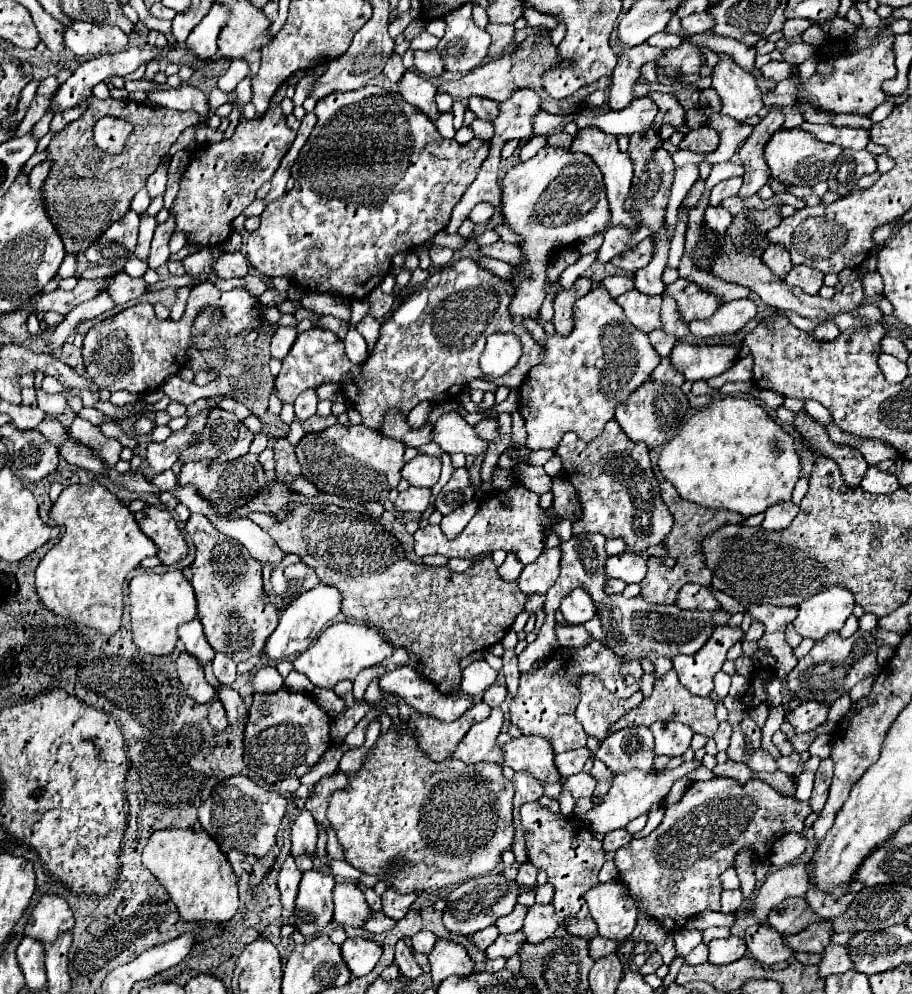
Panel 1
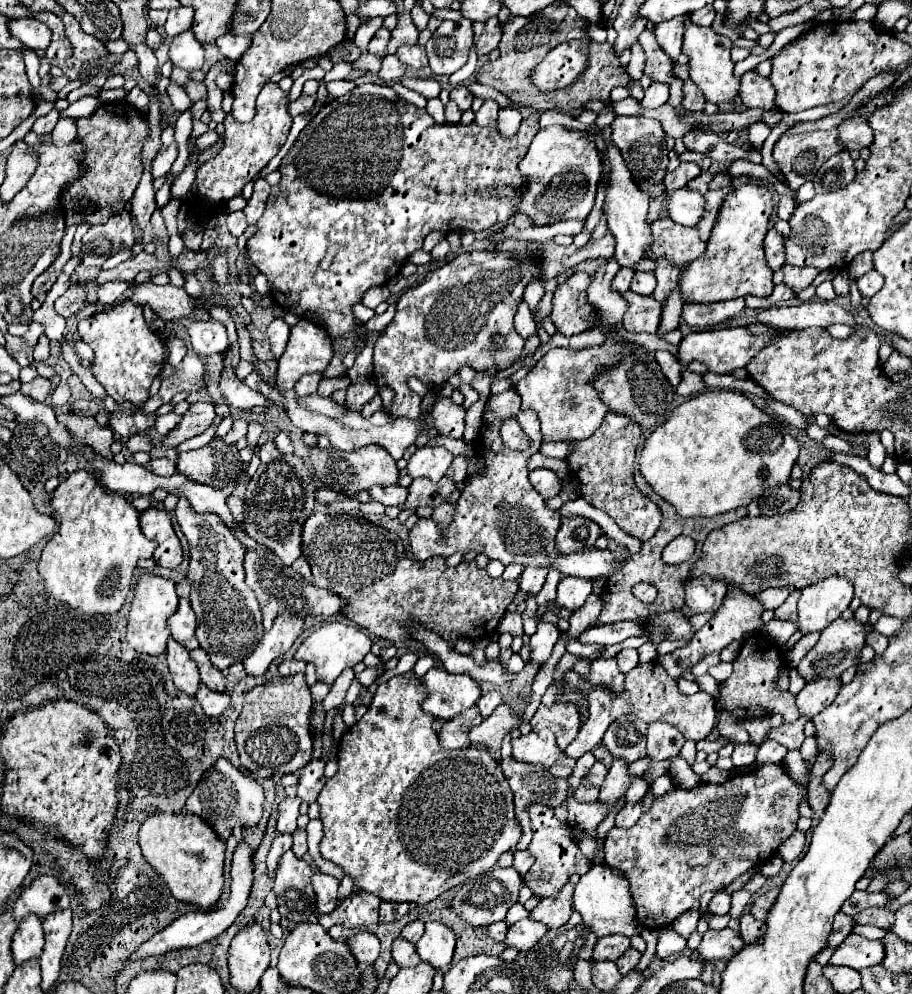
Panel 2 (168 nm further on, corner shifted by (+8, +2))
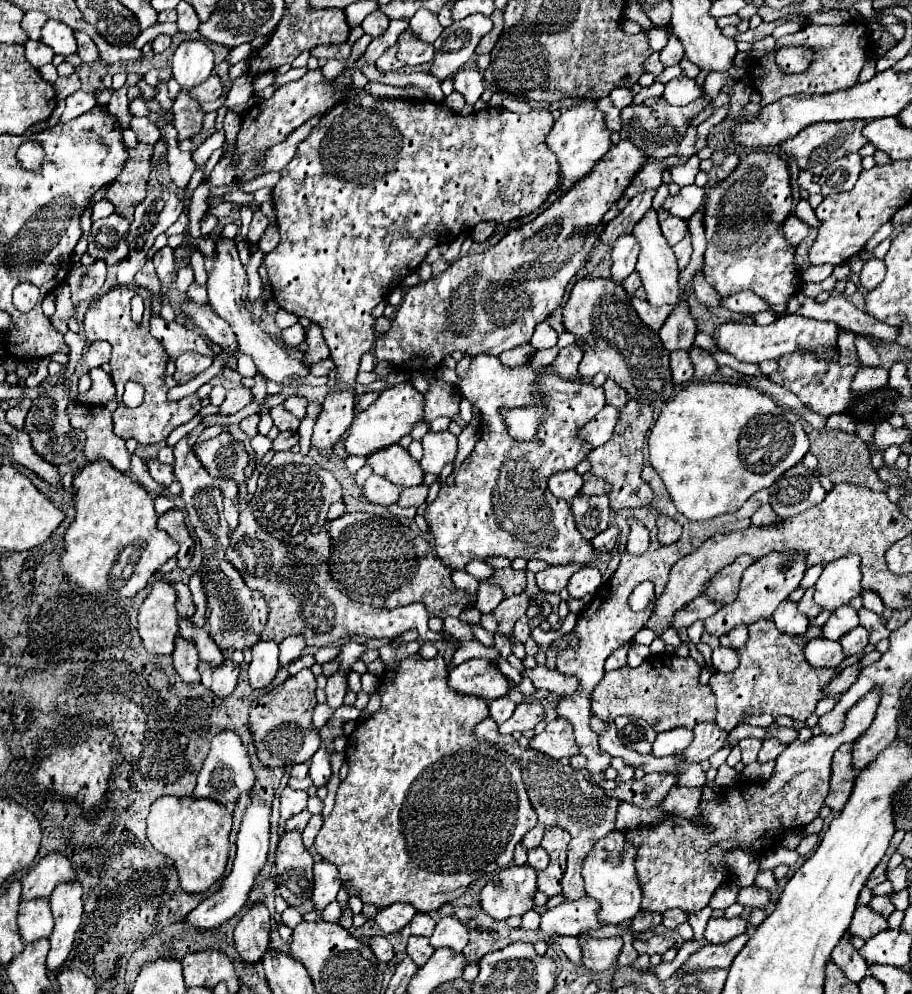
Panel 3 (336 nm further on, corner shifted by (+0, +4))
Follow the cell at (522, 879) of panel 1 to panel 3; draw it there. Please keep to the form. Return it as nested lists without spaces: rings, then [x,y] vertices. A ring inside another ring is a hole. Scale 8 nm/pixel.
[[[534,847],[528,851],[528,865],[536,871],[542,871],[548,865],[548,853],[542,847]]]

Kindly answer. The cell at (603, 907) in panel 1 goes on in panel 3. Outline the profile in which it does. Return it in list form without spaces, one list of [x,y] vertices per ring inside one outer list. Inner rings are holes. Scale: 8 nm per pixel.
[[[618,829],[602,837],[602,841],[596,841],[592,853],[588,853],[588,857],[584,859],[584,867],[582,867],[582,877],[586,883],[584,887],[588,897],[596,897],[600,901],[598,917],[604,923],[618,925],[626,919],[632,919],[640,911],[642,895],[640,895],[640,881],[634,867],[634,859],[636,859],[636,847],[628,845],[628,841],[624,841],[624,831]]]

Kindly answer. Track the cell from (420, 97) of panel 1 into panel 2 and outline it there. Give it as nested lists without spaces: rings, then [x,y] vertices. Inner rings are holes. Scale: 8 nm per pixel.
[[[386,55],[386,59],[382,59],[382,67],[378,75],[384,79],[384,83],[400,81],[406,75],[406,67],[404,63],[400,63],[400,59],[396,59],[396,55]]]

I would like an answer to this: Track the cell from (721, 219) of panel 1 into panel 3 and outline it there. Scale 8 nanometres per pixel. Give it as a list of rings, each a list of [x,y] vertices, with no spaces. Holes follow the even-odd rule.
[[[688,185],[682,187],[676,195],[668,195],[664,201],[664,209],[680,219],[690,219],[698,207],[702,205],[702,197],[704,197],[704,189],[696,187],[696,185]]]

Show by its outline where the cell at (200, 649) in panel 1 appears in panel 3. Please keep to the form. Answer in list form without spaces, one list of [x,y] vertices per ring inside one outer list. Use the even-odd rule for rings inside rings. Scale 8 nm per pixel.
[[[176,583],[174,585],[176,589],[176,595],[178,595],[178,601],[176,601],[176,609],[182,617],[192,617],[196,607],[194,607],[194,601],[192,601],[192,595],[190,595],[190,589],[186,583]]]

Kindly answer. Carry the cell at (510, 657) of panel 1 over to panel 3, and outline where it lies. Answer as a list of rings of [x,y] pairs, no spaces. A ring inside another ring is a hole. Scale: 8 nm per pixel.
[[[522,615],[522,617],[516,621],[516,625],[514,625],[514,635],[516,635],[516,639],[522,641],[522,643],[530,637],[530,617],[528,617],[528,615]]]

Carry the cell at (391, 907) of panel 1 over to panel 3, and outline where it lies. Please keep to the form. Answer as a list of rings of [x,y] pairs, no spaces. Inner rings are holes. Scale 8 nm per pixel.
[[[398,903],[398,905],[390,905],[384,911],[380,911],[374,921],[380,925],[380,929],[388,935],[388,933],[398,933],[400,929],[404,929],[412,917],[414,917],[416,909],[412,909],[412,905],[406,903]]]

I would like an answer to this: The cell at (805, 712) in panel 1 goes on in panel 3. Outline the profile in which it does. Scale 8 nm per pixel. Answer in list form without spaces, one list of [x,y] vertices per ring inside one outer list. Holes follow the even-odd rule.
[[[858,663],[848,665],[844,671],[838,673],[838,677],[828,685],[828,689],[824,689],[826,697],[830,697],[830,695],[838,695],[838,693],[844,693],[844,691],[856,681],[858,675],[860,675],[860,665],[858,665]]]

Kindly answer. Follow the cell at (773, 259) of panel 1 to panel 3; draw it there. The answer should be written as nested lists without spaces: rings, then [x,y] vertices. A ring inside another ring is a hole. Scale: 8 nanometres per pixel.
[[[790,215],[790,217],[786,219],[786,223],[784,223],[784,233],[786,233],[786,239],[788,239],[792,245],[798,245],[802,239],[808,237],[810,227],[808,227],[804,221],[800,221],[796,215]]]

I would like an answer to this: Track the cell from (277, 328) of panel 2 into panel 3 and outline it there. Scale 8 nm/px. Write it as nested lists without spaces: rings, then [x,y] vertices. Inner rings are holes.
[[[296,323],[296,325],[292,325],[292,327],[288,327],[288,329],[282,331],[282,339],[284,339],[286,345],[298,347],[306,339],[306,329],[300,323]]]

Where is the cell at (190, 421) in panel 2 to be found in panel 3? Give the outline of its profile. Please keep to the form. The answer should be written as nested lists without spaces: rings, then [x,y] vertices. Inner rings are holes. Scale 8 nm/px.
[[[238,385],[238,387],[234,387],[226,393],[226,401],[220,405],[220,415],[232,415],[232,413],[240,411],[242,407],[246,407],[248,403],[252,403],[252,401],[254,401],[252,391]]]

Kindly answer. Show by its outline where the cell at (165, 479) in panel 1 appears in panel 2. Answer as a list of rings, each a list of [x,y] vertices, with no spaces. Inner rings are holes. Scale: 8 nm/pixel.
[[[166,457],[154,459],[154,461],[150,461],[150,465],[152,465],[152,473],[154,473],[154,475],[170,477],[170,475],[174,475],[174,473],[176,473],[176,463],[174,463],[174,461],[170,461],[170,459],[166,459]]]

